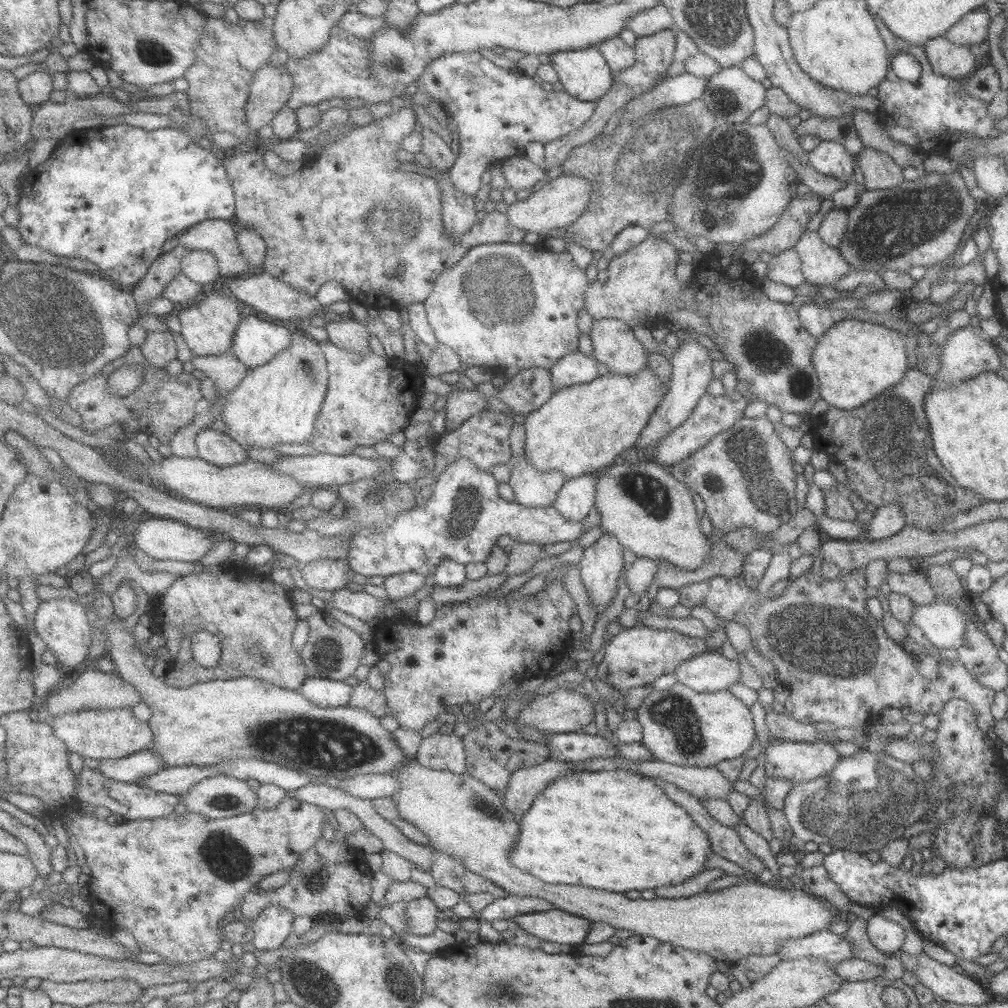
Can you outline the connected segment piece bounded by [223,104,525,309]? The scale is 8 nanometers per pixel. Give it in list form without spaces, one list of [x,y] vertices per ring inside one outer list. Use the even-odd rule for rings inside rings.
[[[406,104],[399,105],[397,112],[391,114],[391,116],[376,120],[373,123],[363,126],[363,127],[355,127],[352,131],[349,129],[349,132],[346,132],[344,136],[340,136],[335,142],[331,142],[327,145],[311,166],[308,168],[301,168],[294,172],[291,175],[281,176],[279,172],[271,172],[267,166],[265,166],[265,160],[263,160],[263,156],[261,156],[261,150],[252,150],[251,152],[240,152],[239,150],[230,151],[230,156],[223,161],[223,164],[226,165],[227,174],[230,177],[231,183],[234,186],[234,192],[236,195],[236,220],[240,225],[247,225],[250,228],[255,229],[262,237],[267,241],[267,247],[269,247],[269,252],[267,254],[267,260],[265,260],[265,266],[263,271],[269,272],[273,276],[280,278],[294,286],[295,288],[300,288],[313,296],[316,296],[321,290],[321,287],[328,282],[340,282],[343,288],[346,288],[350,294],[353,296],[354,300],[359,300],[361,304],[365,304],[365,306],[378,306],[379,309],[389,308],[389,309],[399,309],[405,308],[406,305],[411,304],[413,302],[425,302],[429,295],[435,290],[436,280],[441,276],[443,271],[447,269],[451,270],[454,268],[467,254],[479,247],[483,244],[493,244],[493,243],[511,243],[518,244],[523,243],[525,240],[525,232],[516,226],[513,226],[509,222],[508,213],[501,213],[498,211],[491,211],[489,214],[485,216],[482,220],[478,220],[469,232],[466,232],[462,237],[456,239],[452,237],[452,234],[446,229],[446,225],[444,224],[443,218],[443,190],[442,186],[439,185],[439,179],[432,174],[429,174],[427,170],[422,170],[418,167],[416,172],[403,172],[399,165],[399,158],[397,158],[397,154],[399,154],[399,150],[401,149],[401,142],[411,134],[415,130],[415,126],[417,126],[417,116],[415,116],[415,112],[411,110]],[[393,200],[399,200],[399,206],[405,206],[407,208],[407,212],[411,214],[411,222],[414,222],[414,216],[419,218],[419,228],[417,228],[417,236],[415,236],[415,242],[419,242],[419,240],[423,240],[423,244],[417,244],[419,248],[413,248],[413,240],[411,240],[411,244],[397,244],[395,246],[395,250],[391,248],[391,250],[373,250],[373,248],[379,248],[381,244],[373,238],[373,234],[369,234],[372,230],[369,230],[369,216],[371,216],[371,212],[375,210],[375,206],[379,204],[379,202],[393,202]]]

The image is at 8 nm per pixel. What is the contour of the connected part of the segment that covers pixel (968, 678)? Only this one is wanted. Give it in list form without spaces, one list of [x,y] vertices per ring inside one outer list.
[[[863,566],[849,570],[847,577],[842,577],[846,571],[841,571],[833,580],[827,580],[808,569],[801,576],[792,579],[792,583],[786,586],[780,596],[769,590],[767,598],[763,600],[759,600],[757,589],[751,590],[745,584],[742,575],[731,578],[715,575],[703,582],[681,586],[678,589],[679,604],[687,608],[703,606],[725,621],[745,626],[755,652],[773,663],[779,682],[788,686],[789,695],[782,705],[784,713],[801,724],[831,722],[838,729],[847,728],[861,733],[865,722],[871,718],[875,720],[883,708],[899,709],[908,706],[913,713],[938,714],[948,700],[961,699],[968,702],[975,711],[978,728],[985,733],[992,730],[995,720],[990,713],[990,706],[994,690],[975,682],[975,678],[957,660],[939,663],[937,676],[933,680],[923,678],[915,668],[911,655],[901,645],[891,641],[881,622],[868,613],[863,570]]]

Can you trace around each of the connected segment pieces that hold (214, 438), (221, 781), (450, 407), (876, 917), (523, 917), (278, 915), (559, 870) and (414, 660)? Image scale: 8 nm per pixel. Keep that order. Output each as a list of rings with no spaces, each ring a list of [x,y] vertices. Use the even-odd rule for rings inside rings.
[[[210,426],[198,434],[197,444],[200,457],[220,467],[230,467],[249,460],[247,448],[226,431],[219,432]]]
[[[226,774],[206,778],[179,795],[180,803],[188,812],[197,812],[213,820],[254,811],[259,802],[258,793],[248,781]]]
[[[459,388],[453,390],[446,398],[445,415],[446,426],[443,434],[453,432],[475,416],[478,412],[484,411],[489,406],[489,400],[479,390],[468,390]]]
[[[876,911],[866,920],[866,935],[877,950],[886,954],[899,950],[904,941],[903,928]]]
[[[555,908],[543,912],[517,914],[507,921],[510,926],[515,926],[516,923],[541,940],[584,947],[591,920]]]
[[[281,905],[266,906],[259,916],[252,920],[255,931],[252,943],[255,948],[268,951],[283,948],[293,931],[295,914]]]
[[[625,769],[564,774],[547,785],[520,818],[521,836],[510,852],[510,860],[525,873],[553,885],[583,884],[616,893],[679,885],[699,874],[710,846],[704,831],[667,798],[653,779]]]
[[[557,578],[537,594],[519,600],[499,598],[496,601],[480,595],[453,606],[437,607],[436,616],[430,624],[419,624],[419,620],[411,615],[401,619],[381,619],[371,632],[377,655],[391,667],[385,675],[384,687],[390,708],[388,714],[398,721],[400,729],[421,733],[429,722],[437,720],[441,712],[446,712],[453,704],[481,702],[493,696],[505,682],[546,676],[573,648],[569,620],[577,614],[579,608],[575,598],[565,589],[564,581]]]

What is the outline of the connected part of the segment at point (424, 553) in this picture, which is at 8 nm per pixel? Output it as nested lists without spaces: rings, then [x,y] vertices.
[[[467,457],[458,458],[454,463],[447,464],[446,469],[435,481],[433,493],[424,505],[416,506],[409,512],[402,512],[387,530],[361,528],[353,536],[348,561],[355,573],[369,576],[393,576],[400,572],[416,572],[419,574],[435,574],[442,560],[451,559],[469,563],[489,562],[491,552],[497,540],[503,535],[512,536],[518,543],[532,542],[543,546],[555,542],[575,541],[583,532],[582,522],[571,522],[554,506],[526,507],[517,501],[509,502],[501,496],[500,484],[491,471],[480,469]]]

